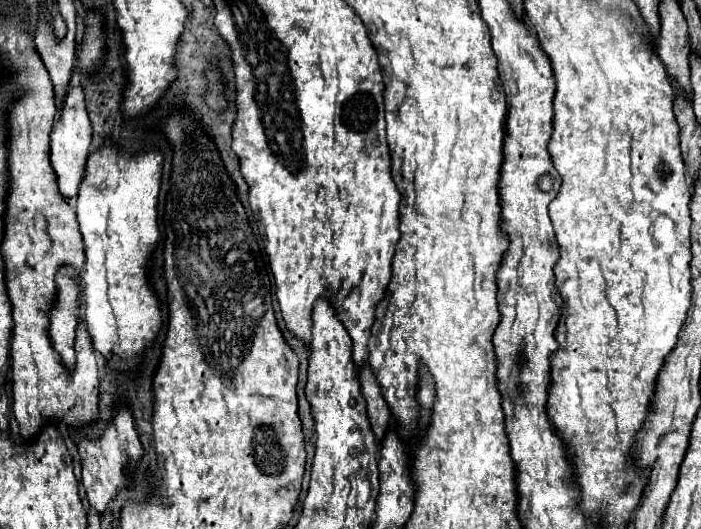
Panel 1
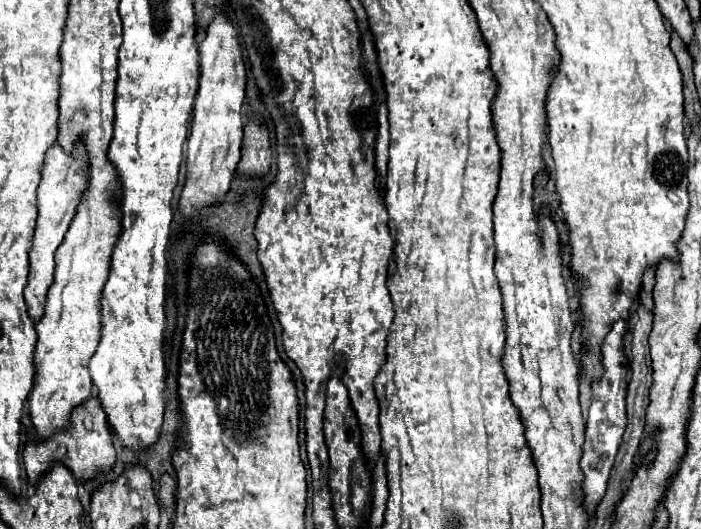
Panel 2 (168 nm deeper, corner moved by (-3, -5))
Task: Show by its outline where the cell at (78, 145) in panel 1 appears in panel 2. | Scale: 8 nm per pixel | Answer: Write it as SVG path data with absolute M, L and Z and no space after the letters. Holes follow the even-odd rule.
M54 144L46 154L46 164L42 170L42 182L38 186L38 222L36 222L34 244L30 250L28 286L24 290L28 314L34 322L40 320L44 314L46 294L54 282L54 252L66 236L66 230L68 230L68 226L76 214L76 208L80 204L80 196L82 196L86 184L88 184L88 166L86 166L84 150L80 148L80 154L68 156L60 148L60 144Z

